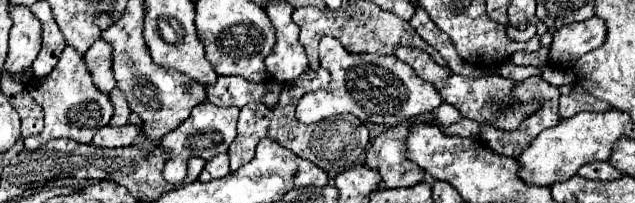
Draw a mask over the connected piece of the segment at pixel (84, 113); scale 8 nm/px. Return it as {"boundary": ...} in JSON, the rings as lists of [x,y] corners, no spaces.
{"boundary":[[[64,49],[60,55],[60,61],[56,63],[56,69],[48,77],[32,77],[26,81],[28,93],[32,99],[44,109],[46,115],[46,125],[44,131],[32,137],[24,139],[24,149],[34,151],[42,147],[44,143],[58,139],[58,137],[68,137],[78,143],[92,143],[94,133],[100,127],[106,127],[112,119],[114,105],[108,97],[108,93],[102,93],[94,83],[92,77],[86,69],[86,63],[82,55],[78,55],[74,49]]]}

